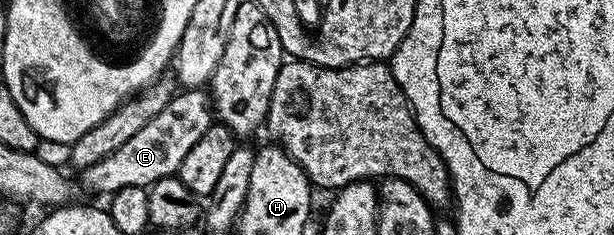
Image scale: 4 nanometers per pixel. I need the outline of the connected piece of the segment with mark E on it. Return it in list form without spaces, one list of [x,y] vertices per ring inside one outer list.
[[[186,88],[178,91],[171,102],[139,134],[133,135],[124,146],[119,146],[115,154],[107,154],[103,162],[95,162],[95,166],[80,169],[79,184],[89,192],[118,192],[123,186],[143,186],[159,182],[159,178],[167,178],[180,173],[183,158],[187,158],[191,146],[207,134],[207,130],[215,123],[213,101],[205,88]]]

